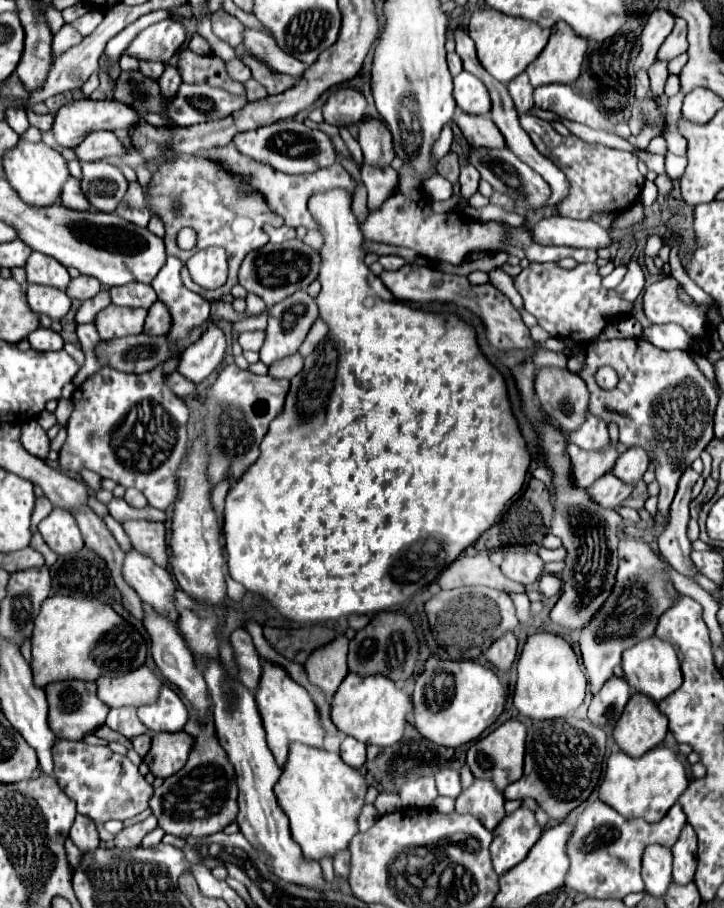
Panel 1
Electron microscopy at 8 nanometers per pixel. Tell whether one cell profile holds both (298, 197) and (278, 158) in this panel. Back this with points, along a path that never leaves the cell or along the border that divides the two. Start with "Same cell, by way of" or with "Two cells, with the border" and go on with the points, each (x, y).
Two cells, with the border (240, 152), (246, 155), (246, 157), (251, 157), (256, 161), (271, 165), (272, 169), (289, 174), (310, 174), (327, 167)

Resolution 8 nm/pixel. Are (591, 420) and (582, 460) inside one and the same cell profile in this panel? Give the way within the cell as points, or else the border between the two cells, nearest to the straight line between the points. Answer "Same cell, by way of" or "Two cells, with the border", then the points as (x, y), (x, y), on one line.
Two cells, with the border (569, 442), (572, 442), (574, 445), (580, 447), (580, 449), (585, 450), (600, 450), (603, 448), (607, 448), (607, 446), (610, 444)

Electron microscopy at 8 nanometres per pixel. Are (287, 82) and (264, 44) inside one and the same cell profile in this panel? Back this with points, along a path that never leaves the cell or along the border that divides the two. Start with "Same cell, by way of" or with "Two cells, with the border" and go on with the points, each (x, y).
Two cells, with the border (246, 52), (262, 61), (262, 63), (265, 63), (272, 71), (291, 75), (298, 79)

